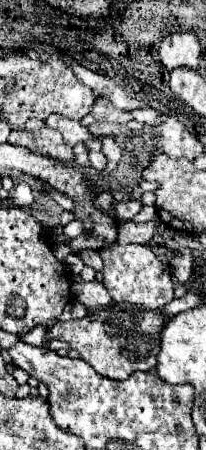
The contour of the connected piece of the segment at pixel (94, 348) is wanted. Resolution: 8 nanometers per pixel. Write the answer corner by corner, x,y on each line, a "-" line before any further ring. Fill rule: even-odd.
109,305
105,309
93,311
83,319
73,321
57,321
47,329
47,341
59,339
69,343
75,351
79,351
81,359
89,363
95,371
109,379
127,379
135,371
151,371
157,363
159,353
159,331
167,317
161,315
159,309
143,309
137,305

